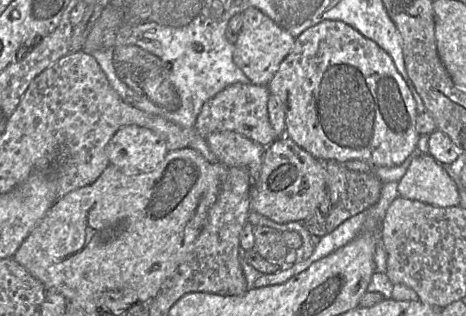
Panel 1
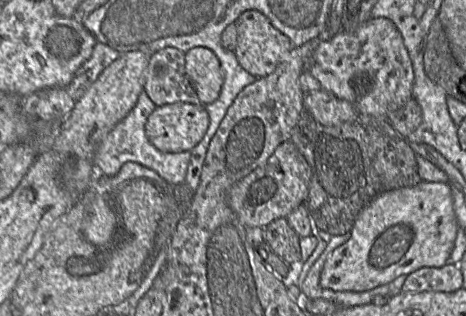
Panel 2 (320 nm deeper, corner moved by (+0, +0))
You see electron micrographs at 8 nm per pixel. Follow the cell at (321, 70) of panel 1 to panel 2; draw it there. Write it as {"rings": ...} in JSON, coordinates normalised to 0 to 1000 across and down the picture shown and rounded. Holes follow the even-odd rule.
{"rings":[[[824,54],[794,57],[792,63],[775,76],[760,98],[732,95],[727,104],[723,104],[712,117],[693,120],[693,127],[685,136],[670,180],[663,190],[663,228],[674,247],[678,247],[685,256],[689,269],[687,285],[704,288],[715,301],[719,301],[721,307],[725,307],[727,313],[751,323],[762,339],[766,358],[770,361],[796,364],[803,370],[826,370],[833,377],[837,358],[841,358],[843,351],[867,332],[880,310],[886,307],[884,272],[888,259],[888,234],[886,234],[884,196],[878,184],[873,155],[867,142],[867,130],[861,104],[856,101],[850,79],[839,63]]]}

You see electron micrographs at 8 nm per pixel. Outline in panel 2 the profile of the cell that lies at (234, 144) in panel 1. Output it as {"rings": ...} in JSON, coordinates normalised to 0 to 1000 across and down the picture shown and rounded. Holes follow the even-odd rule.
{"rings":[[[373,149],[320,177],[307,282],[335,335],[378,323],[431,332],[397,225],[397,168]]]}

